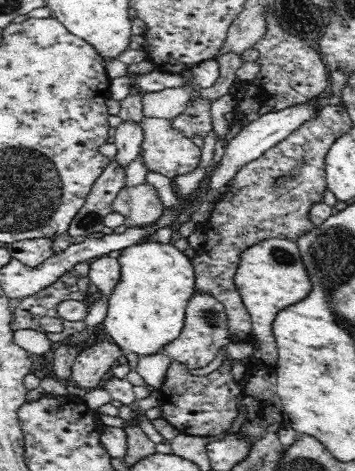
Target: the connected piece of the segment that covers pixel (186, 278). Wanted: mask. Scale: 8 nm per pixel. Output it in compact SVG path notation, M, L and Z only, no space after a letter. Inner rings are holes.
M144 240L121 250L117 258L121 266L119 281L115 284L108 299L106 318L103 320L104 330L116 344L125 351L136 353L139 358L162 352L163 348L174 342L185 325L185 310L193 296L195 286L194 267L191 258L180 251L174 243L163 244L156 240Z

